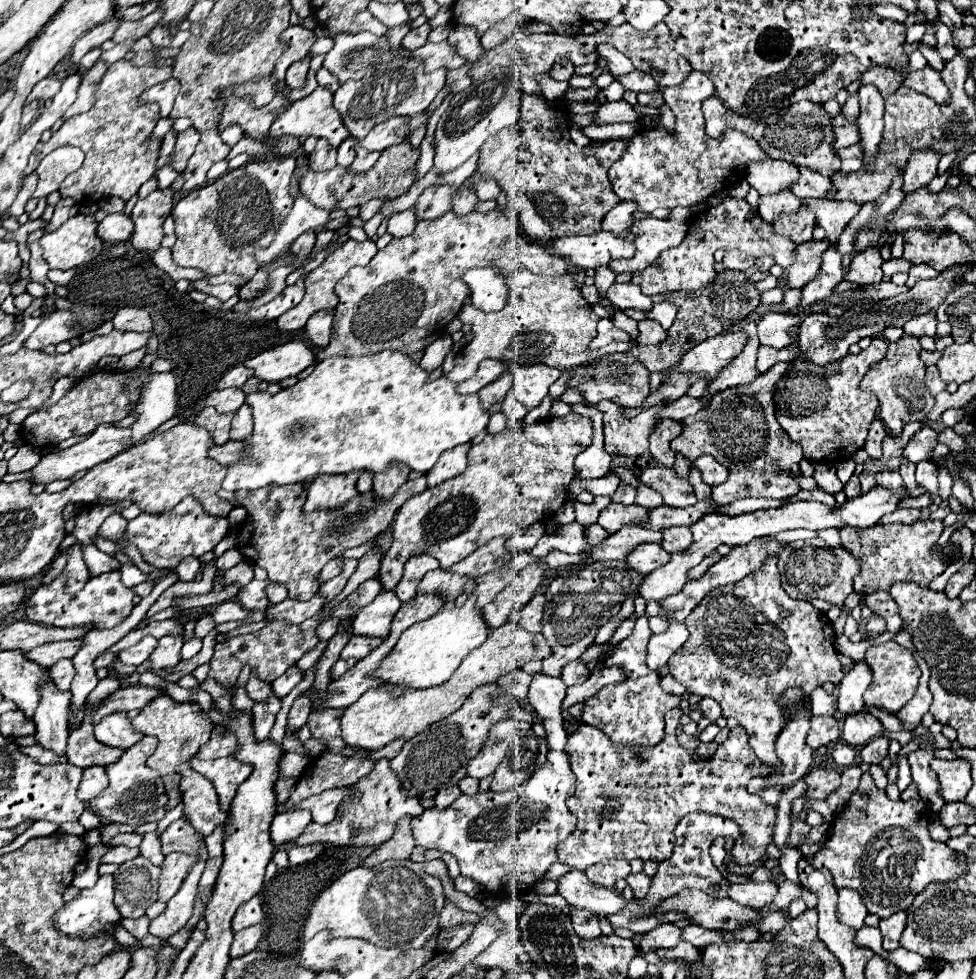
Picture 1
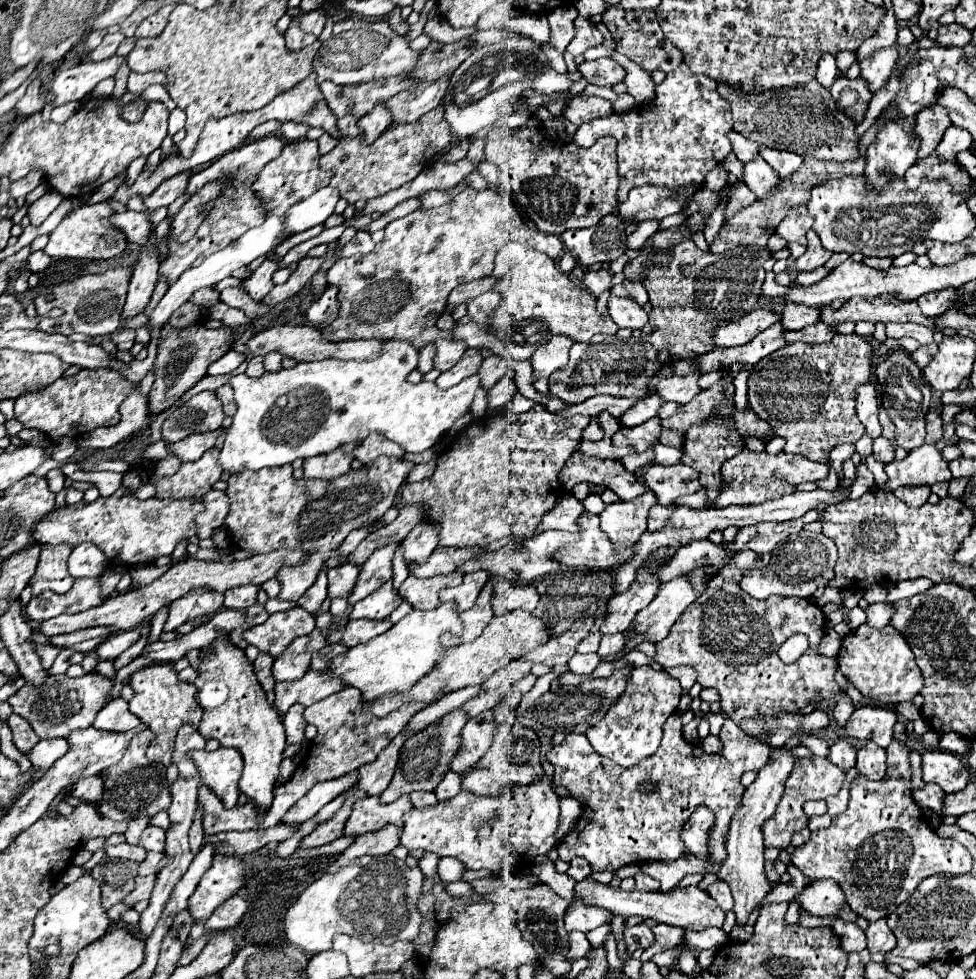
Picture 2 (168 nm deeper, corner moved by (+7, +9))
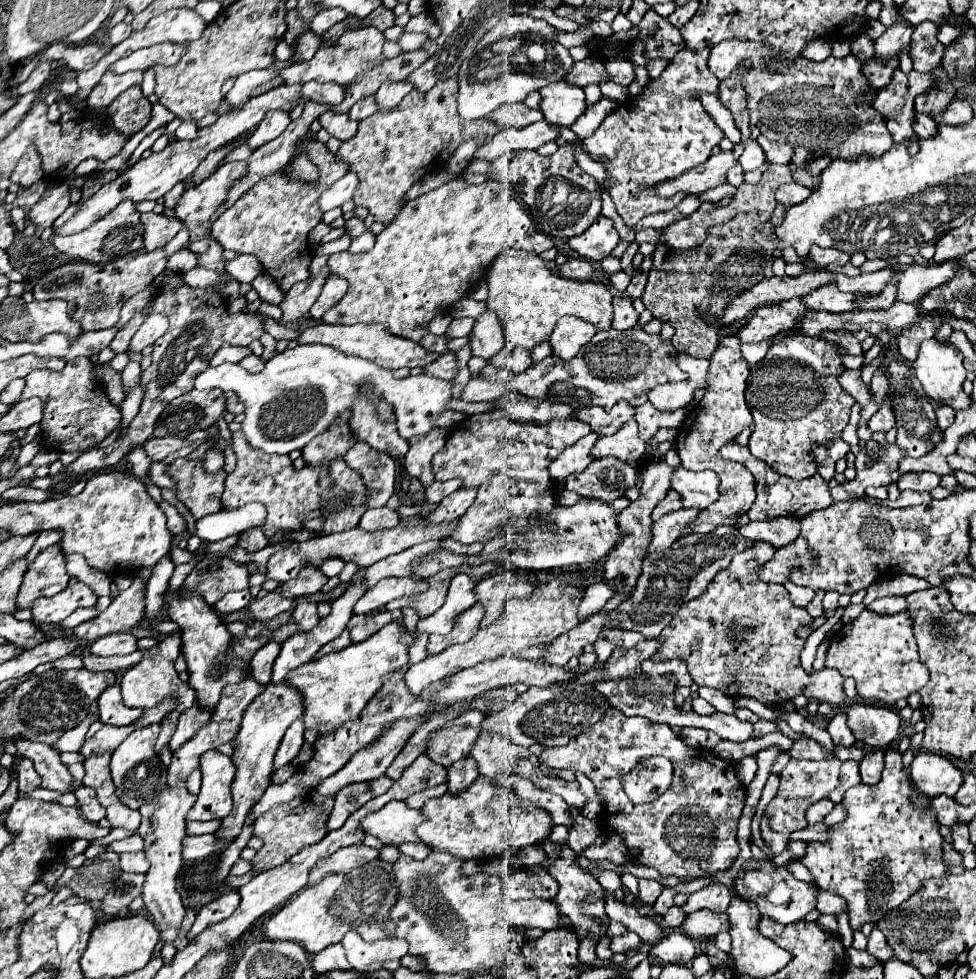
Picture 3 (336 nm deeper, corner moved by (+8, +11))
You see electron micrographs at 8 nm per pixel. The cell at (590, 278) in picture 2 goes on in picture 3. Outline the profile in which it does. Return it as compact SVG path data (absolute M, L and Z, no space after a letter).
M580 258L568 260L564 266L558 266L558 268L564 278L572 278L572 280L592 280L596 274L594 266L588 260L580 260Z

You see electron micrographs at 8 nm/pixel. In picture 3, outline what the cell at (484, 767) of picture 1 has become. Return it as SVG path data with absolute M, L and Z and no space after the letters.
M478 710L462 712L462 716L458 716L452 724L446 724L444 728L440 728L440 732L432 734L426 754L436 764L442 764L446 768L456 760L468 758L472 746L478 740L480 724L484 718L486 716Z

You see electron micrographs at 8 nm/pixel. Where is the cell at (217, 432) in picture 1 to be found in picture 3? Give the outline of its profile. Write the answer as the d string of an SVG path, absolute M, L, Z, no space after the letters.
M218 388L212 390L190 390L184 396L172 400L166 410L160 414L154 426L154 438L176 436L186 438L196 430L210 428L218 422L224 406L224 392Z

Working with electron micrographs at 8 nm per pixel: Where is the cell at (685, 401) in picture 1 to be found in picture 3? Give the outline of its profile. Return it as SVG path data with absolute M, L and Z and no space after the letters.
M624 400L616 406L612 406L610 410L600 408L600 406L590 406L590 408L582 408L576 412L576 418L582 422L588 422L590 428L594 432L598 432L600 436L608 436L608 434L616 434L618 428L622 428L628 420L634 418L634 410L630 404L624 404Z

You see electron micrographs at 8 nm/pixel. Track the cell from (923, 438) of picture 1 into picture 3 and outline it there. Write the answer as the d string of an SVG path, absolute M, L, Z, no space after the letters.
M948 406L936 408L936 420L938 420L938 426L940 426L942 430L948 428L948 426L954 422L954 410L948 408Z

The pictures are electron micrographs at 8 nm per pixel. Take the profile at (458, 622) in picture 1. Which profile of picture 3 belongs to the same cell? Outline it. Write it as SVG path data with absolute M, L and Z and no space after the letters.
M390 622L364 642L350 644L348 648L312 660L302 668L296 668L288 676L288 684L296 686L304 694L304 726L320 732L334 732L340 724L354 720L372 696L382 688L382 678L408 664L408 648L400 642L402 622Z

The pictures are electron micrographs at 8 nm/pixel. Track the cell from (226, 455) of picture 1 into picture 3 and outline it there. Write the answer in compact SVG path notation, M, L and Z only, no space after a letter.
M174 436L150 438L144 442L144 450L152 460L164 460L168 454L172 454L184 446L190 446L190 444L192 442L188 442L186 438L174 438Z

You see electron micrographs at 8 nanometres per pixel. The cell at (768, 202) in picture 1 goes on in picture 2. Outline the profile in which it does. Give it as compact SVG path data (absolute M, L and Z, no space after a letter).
M755 156L751 162L745 162L743 166L743 182L761 198L765 192L773 190L773 186L777 184L779 176L777 172L761 158Z

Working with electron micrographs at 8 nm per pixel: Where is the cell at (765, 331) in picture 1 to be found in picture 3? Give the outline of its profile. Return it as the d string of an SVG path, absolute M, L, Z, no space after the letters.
M828 284L828 286L822 286L814 292L810 292L802 300L804 300L804 306L808 306L812 310L824 310L824 312L840 314L840 312L848 310L846 304L852 298L854 298L854 294L844 294L834 284Z

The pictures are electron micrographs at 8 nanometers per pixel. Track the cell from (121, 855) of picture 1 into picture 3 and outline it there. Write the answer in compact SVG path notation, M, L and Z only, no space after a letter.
M124 852L120 854L120 868L124 872L146 872L148 860L144 852Z

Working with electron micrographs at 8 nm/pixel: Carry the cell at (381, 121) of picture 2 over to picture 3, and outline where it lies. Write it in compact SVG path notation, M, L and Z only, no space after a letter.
M394 82L394 84L382 84L382 88L376 92L376 106L378 110L388 110L388 108L396 108L400 104L400 100L412 90L412 84L404 82Z

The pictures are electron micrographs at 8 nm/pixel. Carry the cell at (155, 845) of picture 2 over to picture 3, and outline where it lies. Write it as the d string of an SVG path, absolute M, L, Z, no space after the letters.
M136 832L136 834L132 834L132 836L124 838L124 840L116 840L116 842L108 844L108 848L112 848L118 854L120 852L138 852L138 850L144 848L144 838Z

